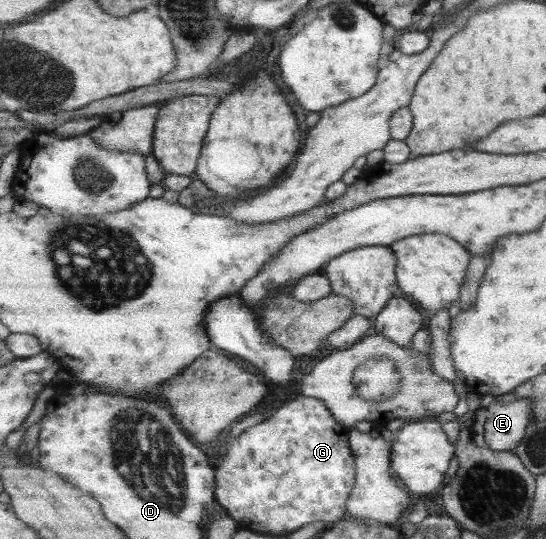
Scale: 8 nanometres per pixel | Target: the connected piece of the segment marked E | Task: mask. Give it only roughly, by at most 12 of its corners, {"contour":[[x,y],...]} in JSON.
{"contour":[[530,400],[474,411],[472,441],[511,451],[529,425]]}

